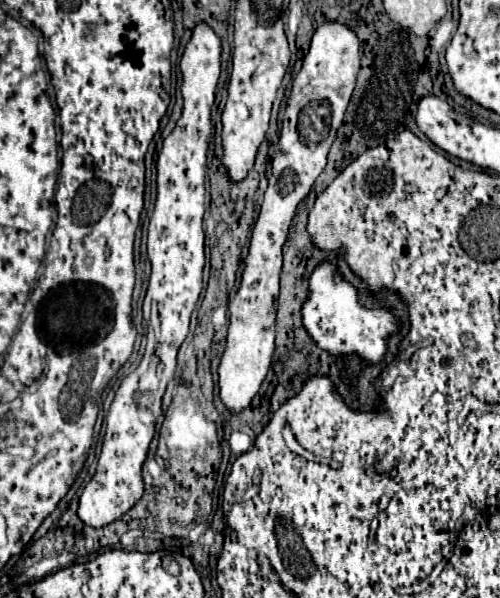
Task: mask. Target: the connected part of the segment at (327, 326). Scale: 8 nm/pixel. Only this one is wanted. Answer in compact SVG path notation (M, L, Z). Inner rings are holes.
M329 262L319 264L313 270L309 280L311 294L301 310L303 326L317 342L317 346L327 350L329 354L345 356L357 352L369 364L379 362L387 350L387 336L399 328L399 322L389 310L363 308L357 300L357 290L347 282L333 282L333 278L335 278L335 266Z

